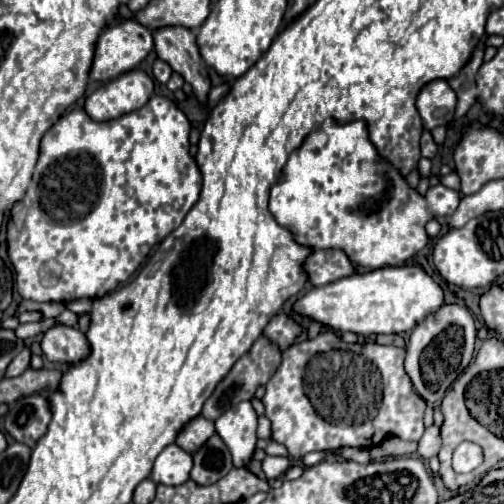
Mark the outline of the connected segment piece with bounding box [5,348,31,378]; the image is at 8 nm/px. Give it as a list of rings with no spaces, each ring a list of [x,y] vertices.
[[[25,348],[23,352],[19,352],[19,354],[13,358],[13,362],[9,364],[9,368],[7,368],[7,372],[5,372],[5,378],[15,378],[15,376],[23,374],[23,372],[29,368],[29,358],[31,358],[31,350],[29,350],[29,348]]]

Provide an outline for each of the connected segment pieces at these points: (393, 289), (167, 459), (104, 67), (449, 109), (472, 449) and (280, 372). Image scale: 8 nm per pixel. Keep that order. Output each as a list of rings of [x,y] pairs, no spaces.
[[[393,266],[393,268],[379,268],[365,274],[353,274],[349,278],[337,280],[335,284],[325,284],[311,288],[301,300],[295,302],[293,310],[309,316],[311,320],[323,322],[325,326],[331,326],[337,334],[343,332],[355,332],[359,336],[369,334],[401,334],[413,330],[415,324],[423,322],[429,314],[435,314],[445,304],[441,286],[419,266]]]
[[[169,444],[157,456],[153,464],[153,482],[167,486],[181,486],[189,480],[193,468],[193,456],[183,452],[177,444]]]
[[[123,20],[115,26],[109,26],[103,30],[103,34],[97,40],[97,48],[95,48],[95,60],[93,60],[93,68],[91,68],[91,78],[93,80],[113,80],[115,76],[133,70],[137,64],[141,64],[145,60],[145,56],[153,50],[153,36],[151,30],[135,20]]]
[[[447,80],[429,82],[417,98],[417,110],[423,118],[425,130],[447,126],[453,120],[455,106],[457,106],[457,96]]]
[[[463,442],[461,446],[455,448],[455,454],[453,454],[455,472],[471,472],[481,462],[483,462],[483,454],[481,454],[481,448],[477,444]]]
[[[323,330],[317,338],[293,344],[283,352],[281,364],[267,382],[267,392],[261,398],[265,416],[271,420],[271,440],[283,444],[295,460],[313,450],[377,446],[389,436],[419,440],[423,436],[423,412],[427,404],[413,392],[411,380],[403,370],[403,358],[403,348],[347,344],[333,330]]]

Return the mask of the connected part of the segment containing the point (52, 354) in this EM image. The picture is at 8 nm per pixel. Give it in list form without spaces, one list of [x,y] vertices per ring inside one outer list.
[[[55,324],[43,332],[41,350],[51,362],[71,364],[87,356],[87,338],[81,330],[65,324]]]

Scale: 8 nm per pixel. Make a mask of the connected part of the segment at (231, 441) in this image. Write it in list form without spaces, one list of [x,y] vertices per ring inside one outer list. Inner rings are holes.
[[[251,402],[237,404],[235,408],[229,408],[219,420],[215,420],[217,434],[227,444],[233,466],[243,468],[251,462],[253,450],[255,450],[255,430],[257,430],[257,414],[251,406]]]

